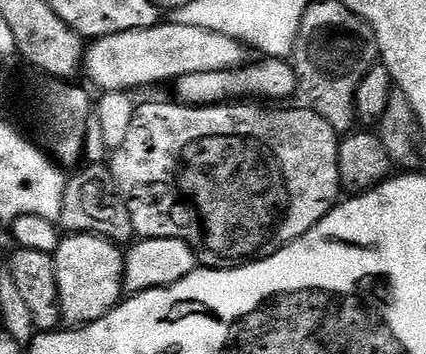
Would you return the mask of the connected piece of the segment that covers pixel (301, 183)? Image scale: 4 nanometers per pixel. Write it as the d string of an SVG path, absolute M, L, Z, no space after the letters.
M177 100L171 102L146 102L135 105L134 115L132 116L132 128L128 128L128 136L124 139L124 144L120 144L120 148L113 151L112 157L109 159L108 165L114 174L114 183L118 186L118 191L122 193L122 199L128 204L128 212L132 216L132 224L134 225L135 235L139 239L143 238L175 238L176 240L184 240L194 250L194 255L198 257L199 263L207 270L232 270L235 266L245 266L247 262L257 262L260 258L267 258L270 254L275 254L277 250L282 250L289 242L294 242L298 238L303 238L314 225L320 220L324 220L324 216L340 201L340 195L343 193L342 181L340 180L340 164L338 163L338 143L340 136L332 128L332 124L328 124L328 120L324 120L324 116L320 116L315 110L307 110L299 108L299 110L282 110L286 108L270 108L274 110L265 110L265 105L254 104L258 106L242 106L246 104L211 104L208 106L191 106L183 104Z

